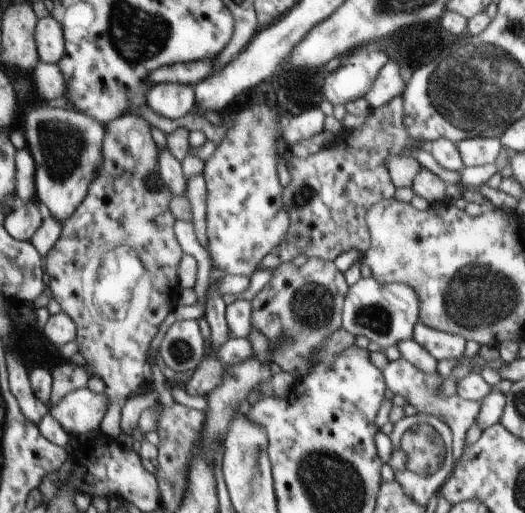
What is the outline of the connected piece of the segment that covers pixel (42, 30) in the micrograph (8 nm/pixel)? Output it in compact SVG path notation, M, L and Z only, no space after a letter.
M52 16L38 19L34 39L39 62L58 64L64 57L64 34L61 25Z

